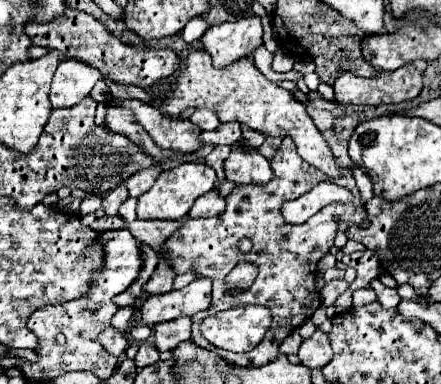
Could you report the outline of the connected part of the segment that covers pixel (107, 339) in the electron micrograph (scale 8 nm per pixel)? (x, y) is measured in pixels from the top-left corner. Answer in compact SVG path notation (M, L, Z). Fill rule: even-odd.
M108 326L102 334L100 334L100 342L102 346L108 350L108 352L126 352L126 346L128 346L128 340L126 336L114 328L114 326Z

